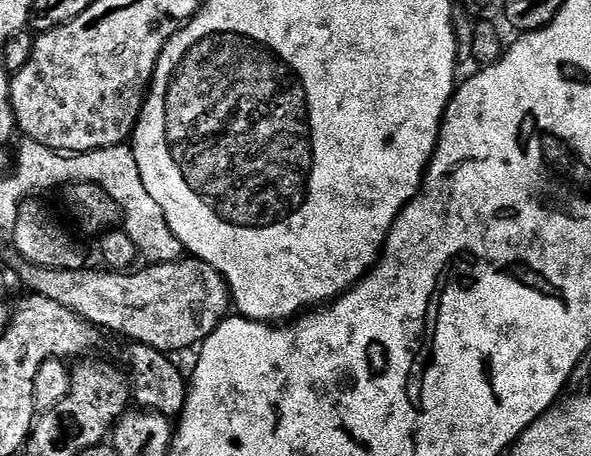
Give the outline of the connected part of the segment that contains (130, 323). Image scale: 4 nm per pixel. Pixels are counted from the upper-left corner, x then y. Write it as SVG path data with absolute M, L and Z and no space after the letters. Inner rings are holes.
M191 256L181 257L178 262L159 262L145 265L145 270L117 272L109 268L102 270L55 270L45 266L35 266L26 259L17 257L16 274L25 291L46 296L64 308L70 308L97 329L118 334L135 345L152 347L156 351L175 354L180 350L192 349L213 334L214 328L229 315L231 299L226 280L210 264Z

